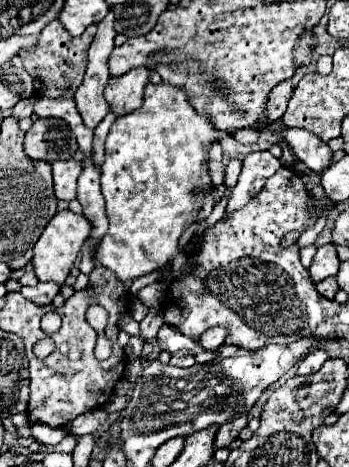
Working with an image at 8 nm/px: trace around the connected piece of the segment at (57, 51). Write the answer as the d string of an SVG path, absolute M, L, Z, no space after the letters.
M53 20L41 30L37 44L31 50L19 52L25 70L33 76L37 96L49 96L49 98L73 98L75 96L75 90L83 82L83 76L87 70L87 50L93 42L95 32L97 32L97 24L91 24L81 36L73 38L59 20Z

